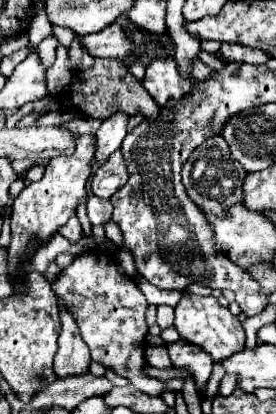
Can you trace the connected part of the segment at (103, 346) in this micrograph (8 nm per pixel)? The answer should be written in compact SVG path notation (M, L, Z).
M91 250L79 254L71 262L71 266L67 266L53 282L53 290L65 300L71 314L75 316L81 336L89 346L91 358L95 362L101 362L103 366L111 366L117 374L127 378L131 386L135 386L137 390L153 398L161 398L161 394L169 390L167 388L169 380L161 380L145 374L145 366L147 366L145 310L149 304L143 292L139 290L137 282L119 270L113 256L109 256L103 250L97 252Z

